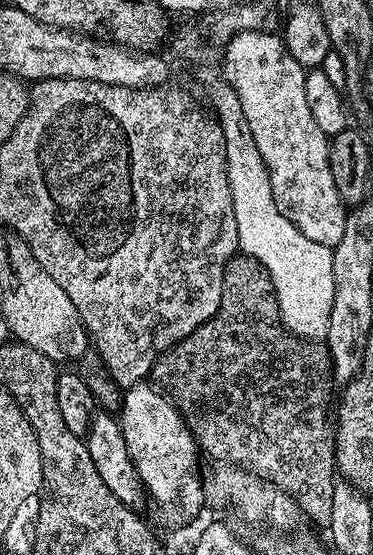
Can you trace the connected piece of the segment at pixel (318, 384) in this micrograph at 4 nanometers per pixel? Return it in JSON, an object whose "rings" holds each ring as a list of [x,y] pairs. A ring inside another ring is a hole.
{"rings":[[[236,254],[236,255],[234,255],[234,257],[232,257],[232,258],[231,258],[231,260],[230,260],[230,261],[229,261],[229,262],[228,262],[228,266],[227,266],[227,267],[226,267],[226,274],[225,274],[225,276],[224,276],[224,286],[223,286],[223,287],[222,287],[222,297],[221,297],[221,298],[220,298],[220,310],[219,310],[219,311],[218,311],[218,312],[217,312],[217,313],[216,313],[216,314],[215,314],[215,316],[213,316],[213,318],[212,318],[212,319],[211,319],[211,320],[209,320],[209,321],[208,321],[208,322],[204,322],[204,323],[203,323],[203,324],[202,324],[202,325],[200,325],[200,326],[199,326],[199,328],[197,328],[197,329],[196,329],[196,330],[194,330],[194,331],[193,331],[193,332],[192,332],[192,334],[190,334],[190,335],[189,335],[189,336],[188,336],[188,338],[184,338],[184,339],[183,339],[183,340],[181,340],[181,341],[180,341],[180,343],[178,343],[178,344],[177,344],[177,345],[176,345],[176,346],[172,346],[172,347],[171,347],[171,348],[169,348],[169,349],[168,349],[168,351],[167,351],[167,352],[165,352],[165,354],[163,354],[163,356],[161,356],[161,358],[160,358],[160,359],[159,359],[159,360],[157,360],[157,361],[156,361],[156,363],[155,363],[155,364],[154,364],[154,371],[153,371],[153,373],[152,373],[152,380],[153,380],[153,383],[154,383],[154,384],[155,384],[155,385],[157,385],[157,387],[158,387],[158,388],[159,388],[159,389],[161,389],[161,391],[162,391],[162,392],[163,392],[163,393],[165,393],[165,395],[167,395],[167,396],[169,396],[169,397],[170,397],[170,399],[171,399],[171,400],[173,400],[173,402],[174,402],[174,404],[175,404],[175,406],[176,406],[176,407],[177,407],[177,408],[178,408],[178,412],[179,412],[179,413],[180,413],[180,414],[181,414],[181,416],[182,416],[182,417],[183,417],[183,418],[184,418],[184,422],[185,422],[185,423],[186,423],[186,425],[187,425],[187,426],[188,426],[188,430],[189,430],[189,431],[190,431],[190,433],[192,433],[192,435],[193,435],[193,436],[194,436],[194,442],[195,442],[195,444],[197,444],[197,445],[198,445],[198,447],[199,447],[199,449],[201,449],[201,451],[202,451],[202,452],[203,452],[203,453],[205,453],[205,455],[206,455],[206,452],[207,452],[207,454],[208,454],[208,455],[210,455],[210,456],[211,456],[211,458],[212,458],[212,459],[214,459],[214,462],[221,462],[221,463],[223,463],[223,464],[237,464],[237,465],[238,465],[238,467],[239,467],[239,468],[244,468],[244,469],[246,469],[246,471],[247,471],[247,472],[252,472],[252,473],[254,473],[254,475],[256,475],[256,476],[260,476],[260,477],[263,477],[263,478],[265,478],[265,479],[267,479],[267,480],[269,480],[269,481],[270,481],[270,483],[271,483],[271,484],[276,484],[276,485],[278,485],[278,487],[280,487],[280,488],[282,488],[282,489],[284,489],[284,491],[285,491],[285,492],[287,492],[287,494],[289,494],[289,496],[290,496],[290,497],[292,497],[292,499],[294,499],[294,501],[295,501],[295,502],[297,502],[297,503],[298,503],[298,506],[299,506],[299,509],[301,509],[301,511],[302,511],[302,512],[303,512],[303,513],[305,513],[305,515],[306,515],[306,512],[307,512],[307,514],[308,514],[308,515],[310,515],[310,516],[311,516],[311,518],[312,518],[312,519],[314,519],[314,520],[315,520],[315,522],[316,522],[316,523],[318,523],[318,524],[322,524],[322,526],[326,526],[326,525],[329,525],[329,523],[330,523],[330,519],[331,519],[331,518],[332,518],[332,494],[333,494],[333,493],[334,493],[334,486],[335,486],[335,483],[336,483],[336,465],[335,465],[335,462],[334,462],[334,439],[335,439],[335,437],[336,437],[336,436],[335,436],[335,433],[334,433],[334,432],[333,432],[333,431],[332,431],[332,400],[331,400],[331,404],[330,404],[330,384],[331,384],[331,385],[332,385],[332,369],[331,369],[331,366],[330,366],[330,349],[329,349],[329,348],[327,348],[327,347],[326,347],[326,345],[325,345],[325,343],[322,343],[322,342],[319,342],[319,341],[317,341],[317,340],[311,340],[311,339],[309,339],[309,338],[303,338],[303,337],[300,337],[300,336],[295,336],[295,335],[294,335],[294,333],[292,333],[292,332],[290,332],[290,331],[288,331],[288,330],[287,330],[287,328],[286,328],[286,325],[285,325],[285,324],[283,324],[283,322],[282,322],[282,315],[281,315],[281,314],[280,314],[280,310],[279,310],[279,309],[278,309],[278,299],[277,299],[277,298],[276,298],[276,294],[275,294],[275,293],[274,293],[274,287],[273,287],[273,286],[272,286],[272,282],[271,282],[271,281],[270,281],[270,276],[269,276],[269,275],[268,275],[268,273],[267,273],[267,272],[266,272],[266,268],[265,268],[265,266],[264,266],[264,265],[263,265],[263,264],[261,264],[261,263],[260,263],[260,262],[259,262],[259,260],[258,260],[258,259],[257,259],[257,258],[256,258],[256,257],[254,257],[254,256],[248,256],[248,255],[245,255],[245,254]],[[301,448],[302,448],[302,452],[303,452],[303,454],[304,454],[304,455],[306,455],[306,456],[314,456],[314,461],[312,461],[312,462],[311,462],[311,464],[310,464],[310,473],[308,473],[308,474],[307,474],[307,476],[301,476],[301,474],[300,474],[300,473],[298,473],[298,468],[297,468],[297,466],[296,466],[296,465],[294,465],[294,464],[293,464],[293,462],[292,462],[292,461],[290,461],[290,460],[289,460],[289,458],[288,458],[288,457],[286,457],[286,456],[290,456],[290,455],[292,455],[292,454],[293,454],[293,452],[298,452],[298,451],[300,451],[300,450],[301,450]]]}

